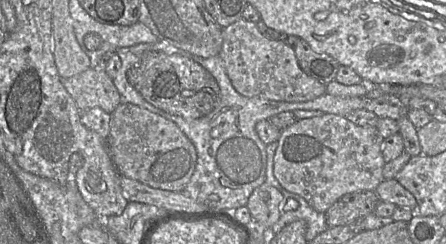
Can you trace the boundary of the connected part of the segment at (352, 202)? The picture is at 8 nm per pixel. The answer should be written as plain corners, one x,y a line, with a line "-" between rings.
357,191
342,196
326,212
329,227
348,225
358,217
374,212
380,199
375,191

